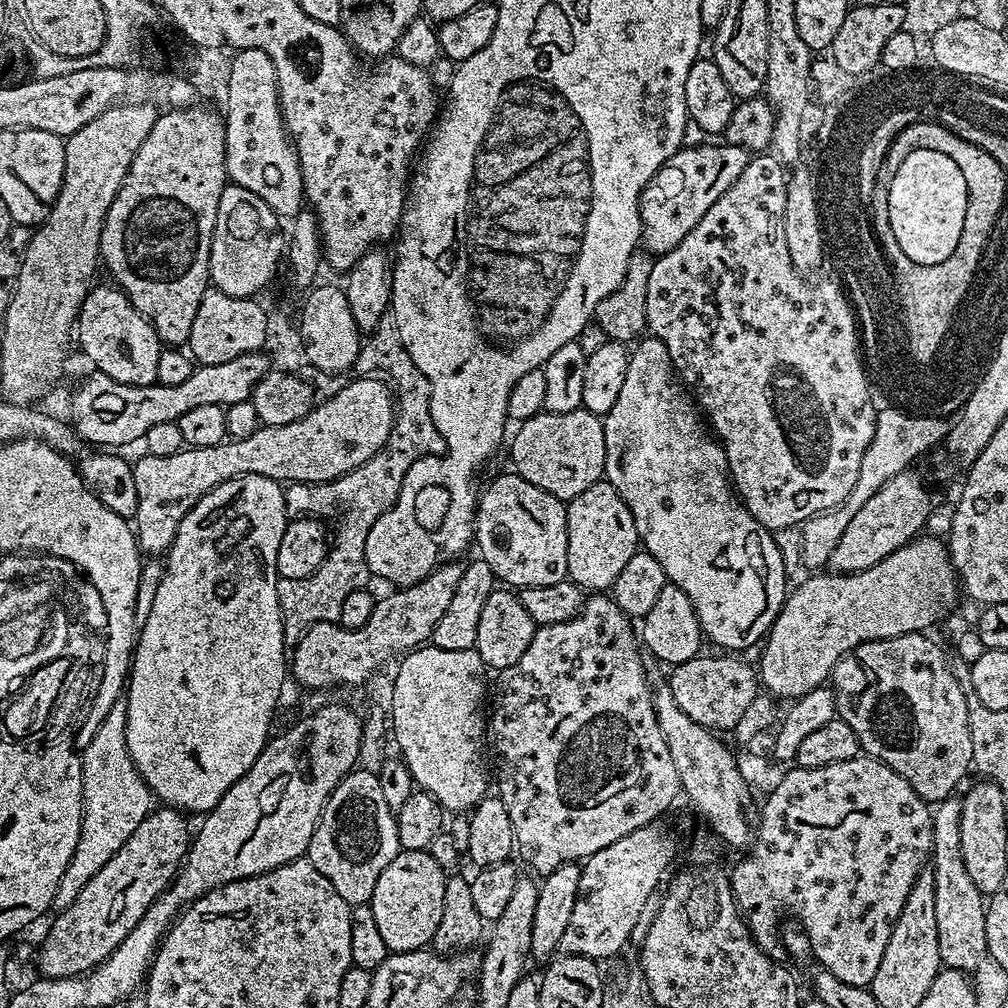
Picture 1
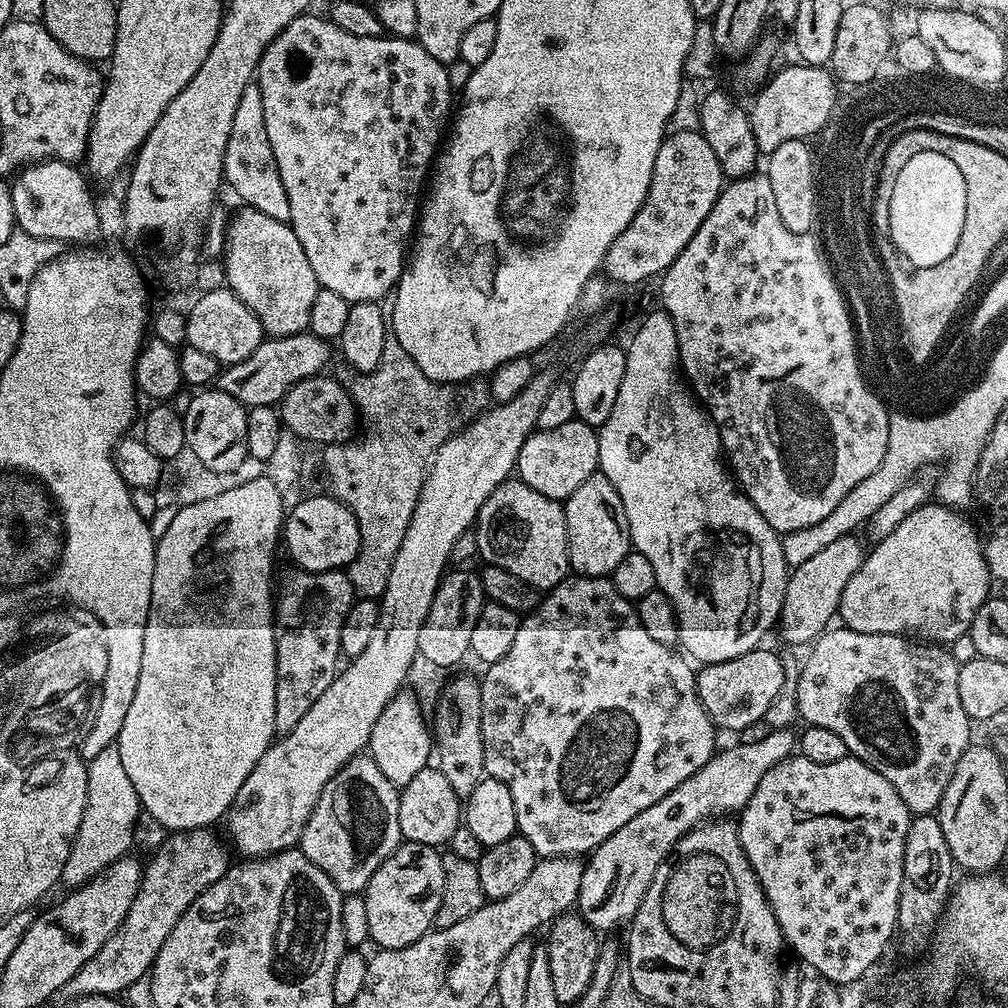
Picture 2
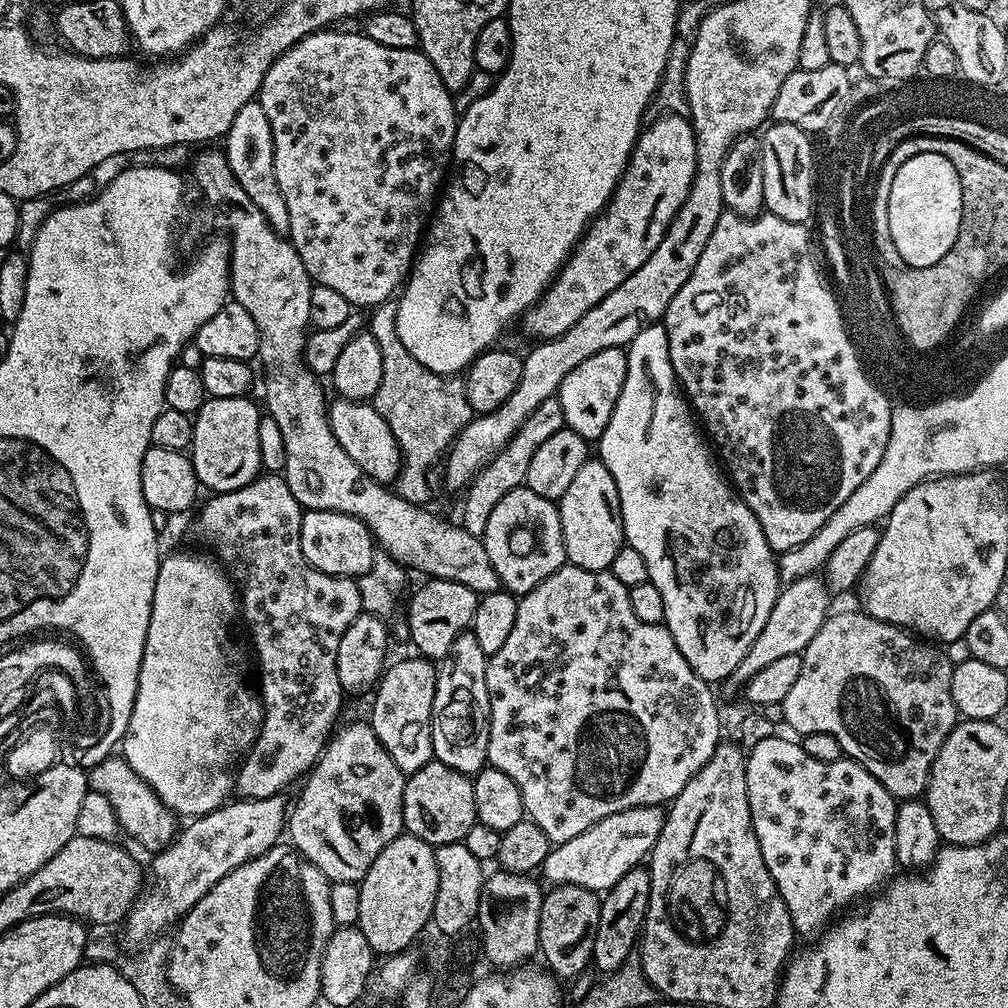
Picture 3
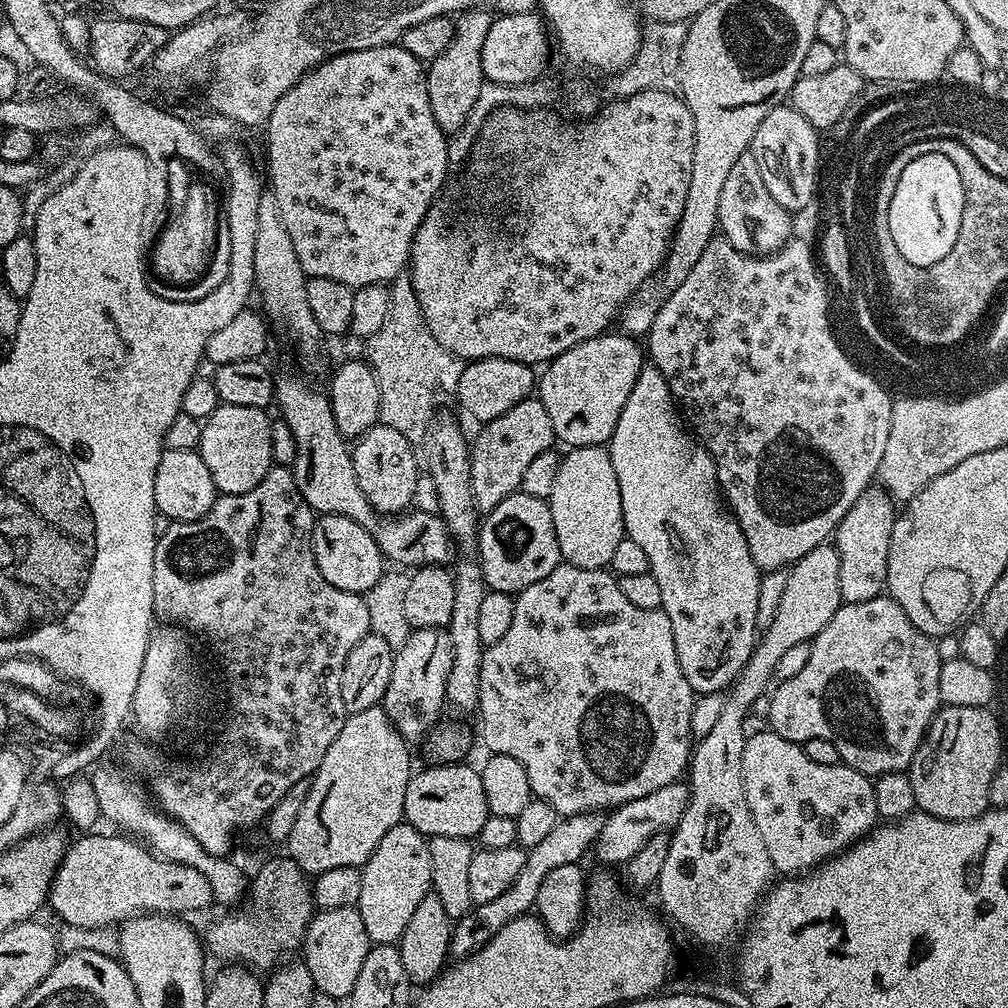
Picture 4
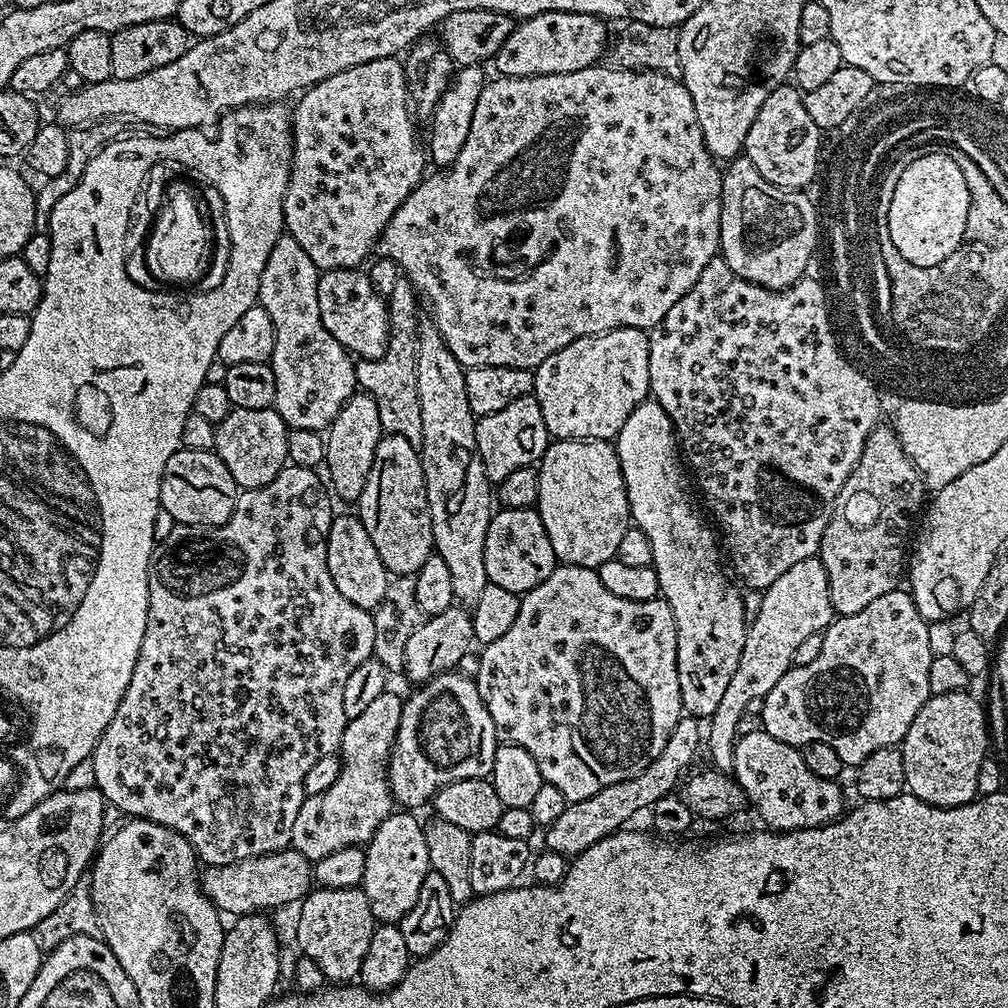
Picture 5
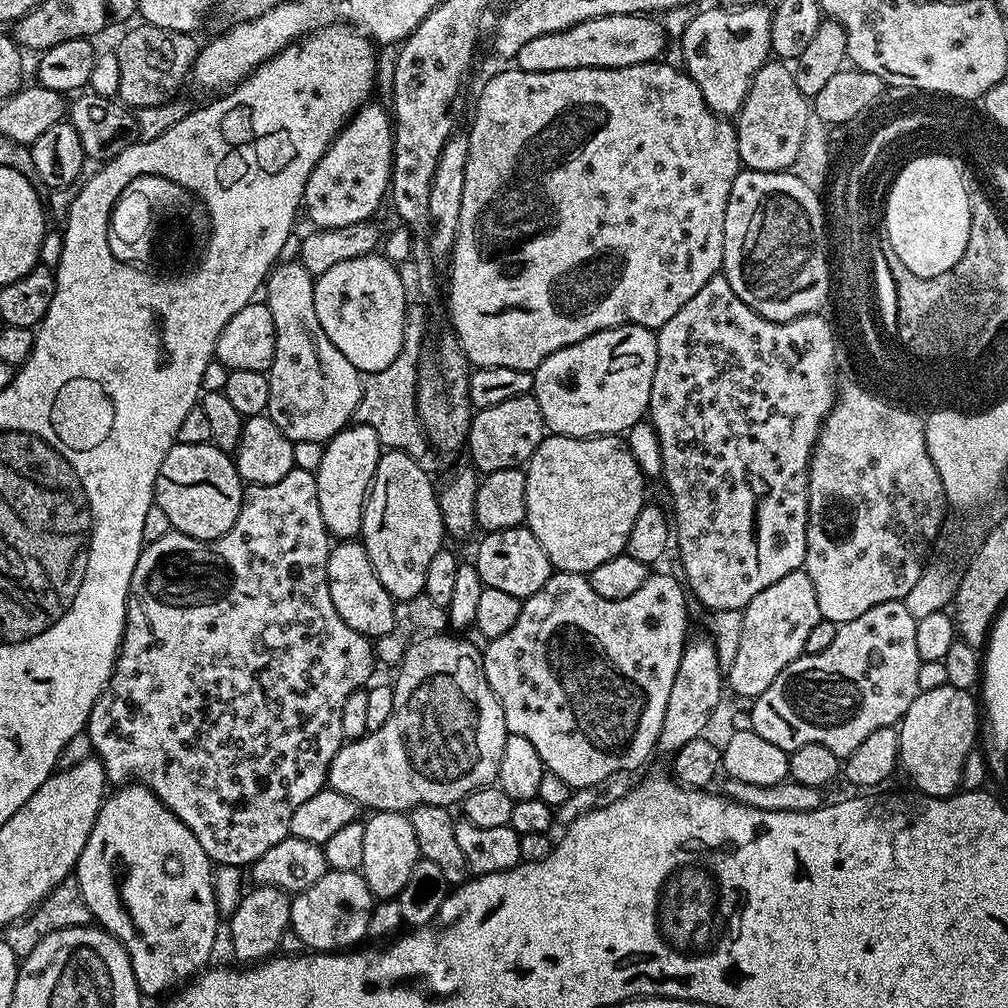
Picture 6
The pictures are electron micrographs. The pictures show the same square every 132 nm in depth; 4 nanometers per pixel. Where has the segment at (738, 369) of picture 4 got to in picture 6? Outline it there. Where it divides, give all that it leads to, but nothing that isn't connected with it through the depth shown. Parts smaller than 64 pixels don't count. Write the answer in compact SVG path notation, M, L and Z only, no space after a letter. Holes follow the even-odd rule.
M718 274L714 278L710 278L710 282L706 282L702 286L702 290L698 290L698 294L694 294L694 298L690 298L690 302L686 302L686 306L682 306L682 310L678 310L678 314L674 314L674 318L670 318L670 322L663 324L656 332L658 366L654 370L654 382L650 386L650 402L646 416L656 431L658 446L662 452L662 480L668 483L668 492L672 495L672 512L676 515L674 544L675 547L676 544L680 547L680 564L684 567L685 577L683 576L683 579L686 581L687 591L691 593L694 600L694 595L696 595L697 602L705 604L708 610L712 612L742 610L750 602L750 598L754 598L754 594L762 594L762 590L766 590L766 586L774 586L774 582L778 582L778 578L786 578L786 574L803 569L804 555L808 545L808 463L812 460L812 447L815 446L816 439L820 436L820 425L827 418L828 411L836 403L838 395L838 384L832 381L832 375L836 372L836 344L832 341L831 326L822 317L823 315L813 314L811 316L799 316L785 324L770 322L770 318L762 318L762 314L750 310L750 306L746 306L746 302L742 302L742 298L738 298L738 294L734 294L734 290L730 290L730 282L727 278L723 274Z

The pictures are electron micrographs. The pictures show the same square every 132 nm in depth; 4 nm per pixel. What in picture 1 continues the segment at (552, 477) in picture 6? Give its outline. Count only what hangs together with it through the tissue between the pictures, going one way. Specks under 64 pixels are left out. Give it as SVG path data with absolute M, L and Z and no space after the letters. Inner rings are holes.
M607 479L598 481L590 490L582 490L572 500L567 501L568 545L566 562L567 579L580 585L584 590L608 590L622 574L622 566L638 551L640 535L634 526L634 518L622 502L618 490Z

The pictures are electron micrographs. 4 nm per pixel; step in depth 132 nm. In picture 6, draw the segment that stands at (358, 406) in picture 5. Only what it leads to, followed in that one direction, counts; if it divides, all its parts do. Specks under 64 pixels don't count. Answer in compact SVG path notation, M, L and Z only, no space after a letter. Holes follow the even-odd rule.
M349 423L337 436L324 444L322 462L316 471L316 485L318 486L318 506L322 510L324 525L329 533L336 538L356 538L360 534L360 523L364 517L364 502L368 498L368 493L372 486L374 470L380 461L382 445L378 434L370 430L370 426L365 424Z

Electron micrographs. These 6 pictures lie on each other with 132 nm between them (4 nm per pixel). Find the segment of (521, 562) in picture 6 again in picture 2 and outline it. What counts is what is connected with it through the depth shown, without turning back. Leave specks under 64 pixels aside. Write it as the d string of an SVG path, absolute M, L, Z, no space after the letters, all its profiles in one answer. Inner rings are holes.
M518 478L505 480L489 495L476 516L474 531L481 561L510 570L510 574L522 578L522 582L534 589L551 590L569 575L563 503L538 494L538 490L530 490Z

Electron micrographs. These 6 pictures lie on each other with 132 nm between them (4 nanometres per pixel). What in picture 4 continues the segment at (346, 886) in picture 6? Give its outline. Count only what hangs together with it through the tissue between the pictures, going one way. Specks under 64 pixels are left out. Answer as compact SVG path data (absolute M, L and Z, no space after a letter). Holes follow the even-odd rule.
M359 907L319 910L313 915L304 935L302 963L310 970L310 978L314 978L317 992L348 998L354 990L354 982L358 982L358 973L362 970L362 962L366 962L369 947L370 941Z

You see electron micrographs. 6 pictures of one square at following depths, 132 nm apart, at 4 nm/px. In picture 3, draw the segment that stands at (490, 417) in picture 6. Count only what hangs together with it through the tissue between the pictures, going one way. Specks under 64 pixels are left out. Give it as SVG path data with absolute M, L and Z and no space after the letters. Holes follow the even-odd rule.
M556 396L546 398L544 402L518 427L513 437L506 442L505 446L484 468L480 469L466 488L468 497L462 506L462 518L460 525L470 534L483 537L486 530L486 522L490 522L490 514L510 490L521 487L526 478L526 470L530 470L530 458L541 448L542 442L547 442L558 430L565 427L564 415L562 414L562 402Z

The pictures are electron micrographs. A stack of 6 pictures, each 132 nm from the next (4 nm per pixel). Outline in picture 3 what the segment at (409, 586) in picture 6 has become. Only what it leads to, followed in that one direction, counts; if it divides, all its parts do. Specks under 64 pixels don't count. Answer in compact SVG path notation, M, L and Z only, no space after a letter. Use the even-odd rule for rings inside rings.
M333 399L328 406L328 421L330 430L334 430L334 438L350 458L364 472L365 476L388 486L395 481L400 471L400 447L390 430L386 426L386 418L378 414L378 410L371 403L363 400Z

